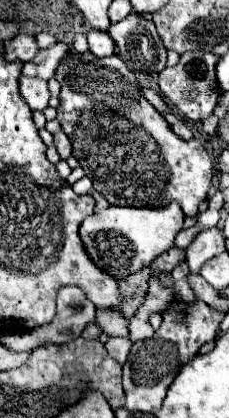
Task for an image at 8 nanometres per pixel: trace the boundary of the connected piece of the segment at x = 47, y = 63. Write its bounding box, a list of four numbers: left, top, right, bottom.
[33,43,71,81]

